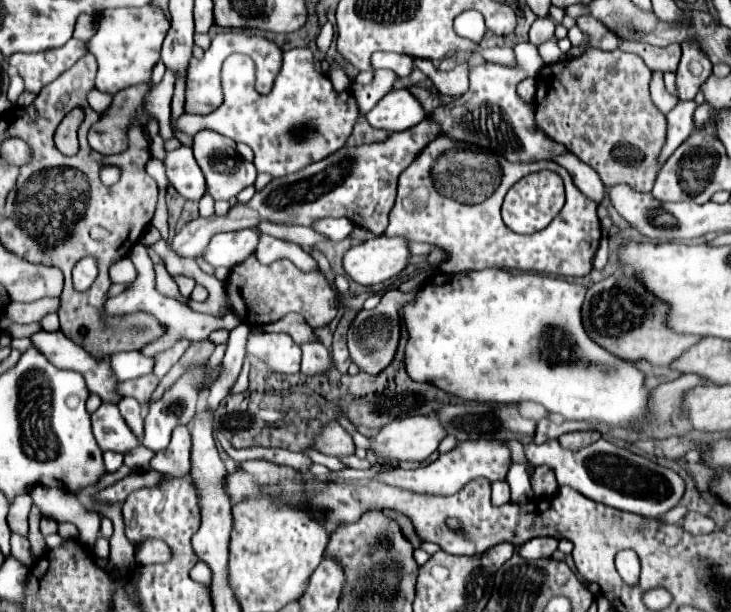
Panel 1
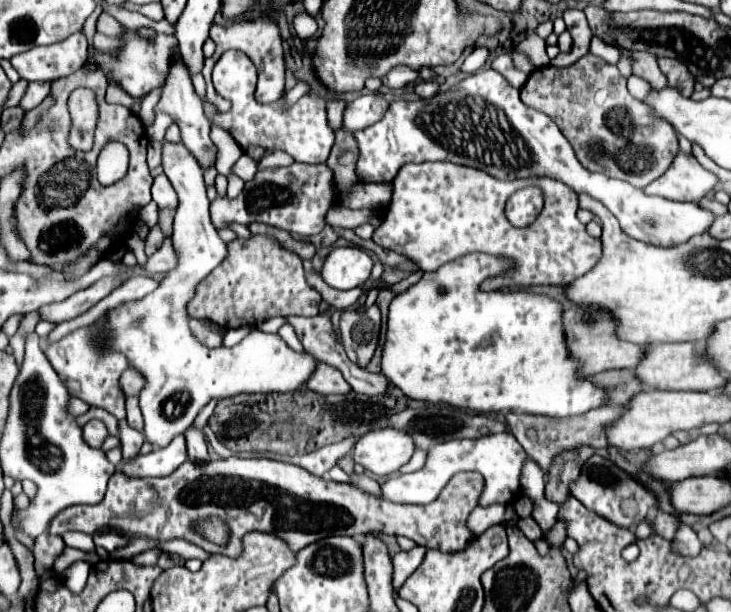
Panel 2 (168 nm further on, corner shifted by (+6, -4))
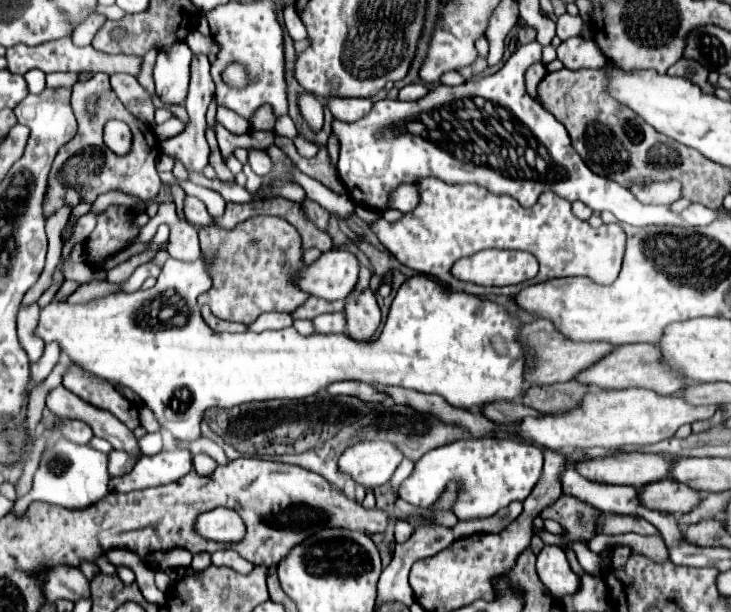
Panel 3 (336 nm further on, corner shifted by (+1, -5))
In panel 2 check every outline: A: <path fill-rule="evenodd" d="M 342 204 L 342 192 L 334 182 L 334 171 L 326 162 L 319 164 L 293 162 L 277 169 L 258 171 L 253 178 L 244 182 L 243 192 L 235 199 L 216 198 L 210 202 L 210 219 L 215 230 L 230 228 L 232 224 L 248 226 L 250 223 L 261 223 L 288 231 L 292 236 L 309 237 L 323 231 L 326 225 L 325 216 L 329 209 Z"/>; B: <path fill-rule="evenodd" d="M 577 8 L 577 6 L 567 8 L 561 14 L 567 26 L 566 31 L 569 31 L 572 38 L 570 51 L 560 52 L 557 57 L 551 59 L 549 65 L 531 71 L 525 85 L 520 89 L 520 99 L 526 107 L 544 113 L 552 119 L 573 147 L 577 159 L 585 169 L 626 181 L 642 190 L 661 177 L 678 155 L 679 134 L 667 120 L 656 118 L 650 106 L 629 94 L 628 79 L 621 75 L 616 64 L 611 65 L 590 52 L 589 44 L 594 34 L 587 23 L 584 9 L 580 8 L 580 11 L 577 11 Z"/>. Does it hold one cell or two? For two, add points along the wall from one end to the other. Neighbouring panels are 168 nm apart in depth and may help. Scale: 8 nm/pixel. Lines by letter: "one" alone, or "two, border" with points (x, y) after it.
A: one
B: two, border (589, 52), (566, 66), (549, 64)

